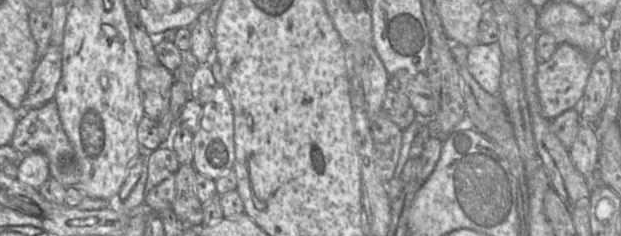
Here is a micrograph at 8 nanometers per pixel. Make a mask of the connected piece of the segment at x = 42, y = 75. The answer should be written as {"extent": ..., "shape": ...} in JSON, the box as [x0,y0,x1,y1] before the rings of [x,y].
{"extent":[22,44,62,111],"shape":[[[50,44],[38,61],[29,89],[22,103],[22,111],[40,108],[54,99],[62,76],[62,48]]]}

